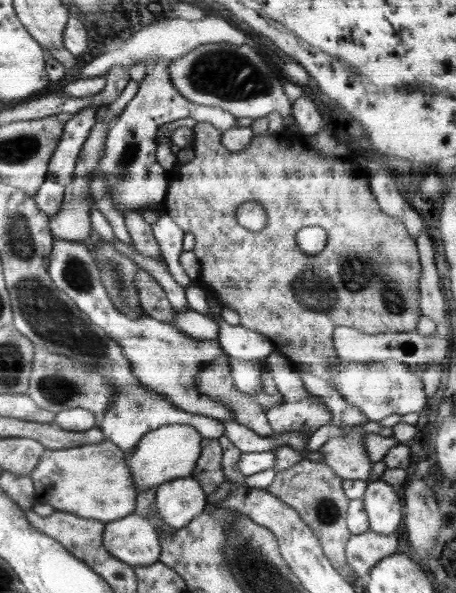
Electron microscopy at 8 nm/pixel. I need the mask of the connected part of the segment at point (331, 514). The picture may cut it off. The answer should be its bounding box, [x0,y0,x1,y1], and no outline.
[267,458,351,570]

